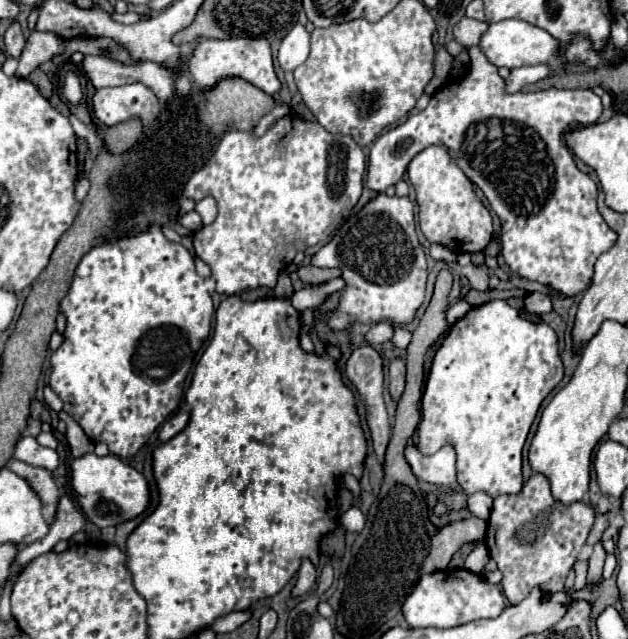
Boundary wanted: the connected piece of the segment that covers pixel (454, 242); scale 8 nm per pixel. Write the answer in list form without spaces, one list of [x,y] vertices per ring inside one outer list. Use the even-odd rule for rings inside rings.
[[[427,146],[411,160],[407,174],[417,192],[419,226],[429,242],[443,244],[455,254],[485,250],[493,238],[491,214],[445,146]]]

